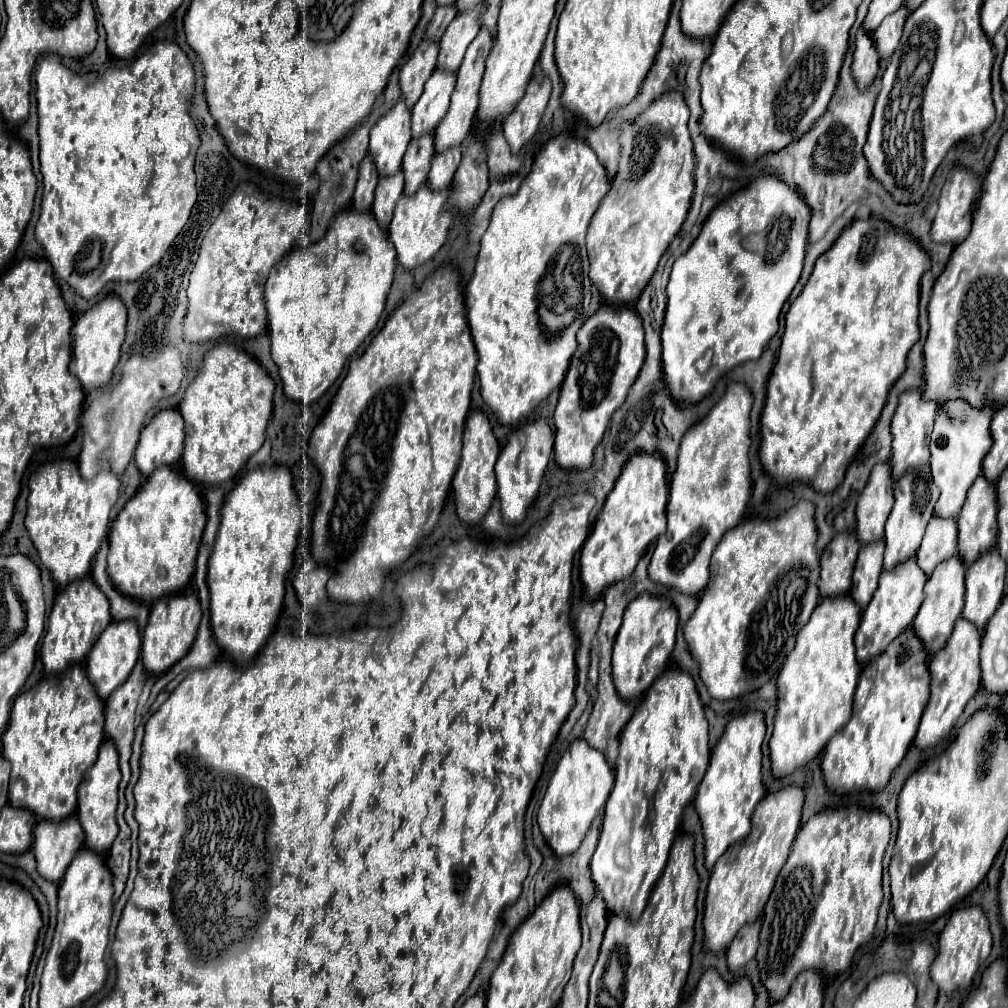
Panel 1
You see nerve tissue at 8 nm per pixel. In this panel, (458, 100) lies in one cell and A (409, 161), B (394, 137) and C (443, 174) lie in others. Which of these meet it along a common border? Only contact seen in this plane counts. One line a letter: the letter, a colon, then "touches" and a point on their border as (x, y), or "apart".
A: touches (434, 144)
B: apart
C: touches (448, 147)

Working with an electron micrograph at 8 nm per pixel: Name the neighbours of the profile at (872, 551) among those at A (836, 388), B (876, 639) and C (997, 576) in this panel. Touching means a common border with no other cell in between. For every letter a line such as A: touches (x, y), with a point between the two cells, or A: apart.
A: apart
B: touches (875, 591)
C: apart

